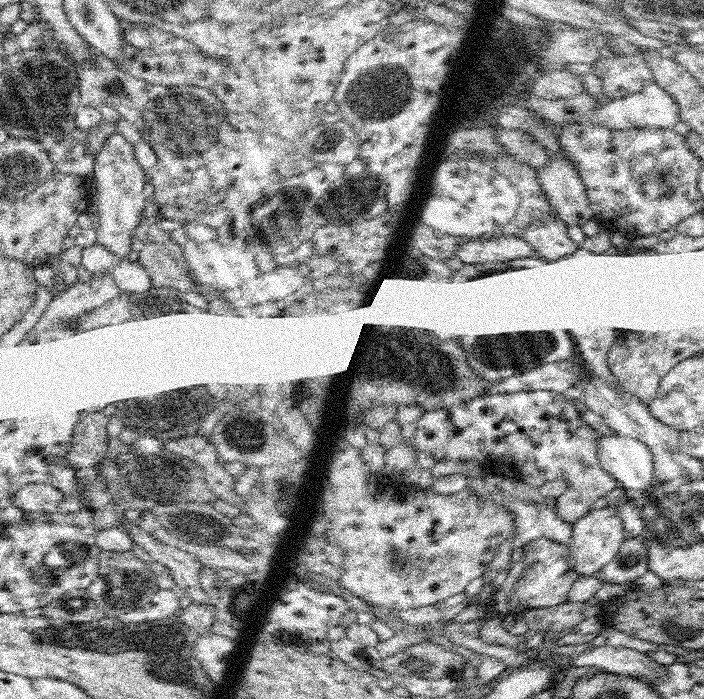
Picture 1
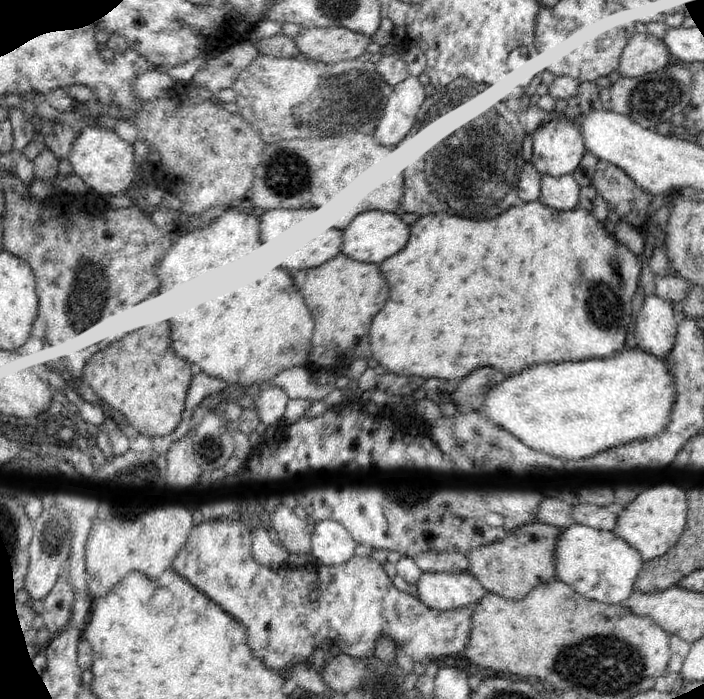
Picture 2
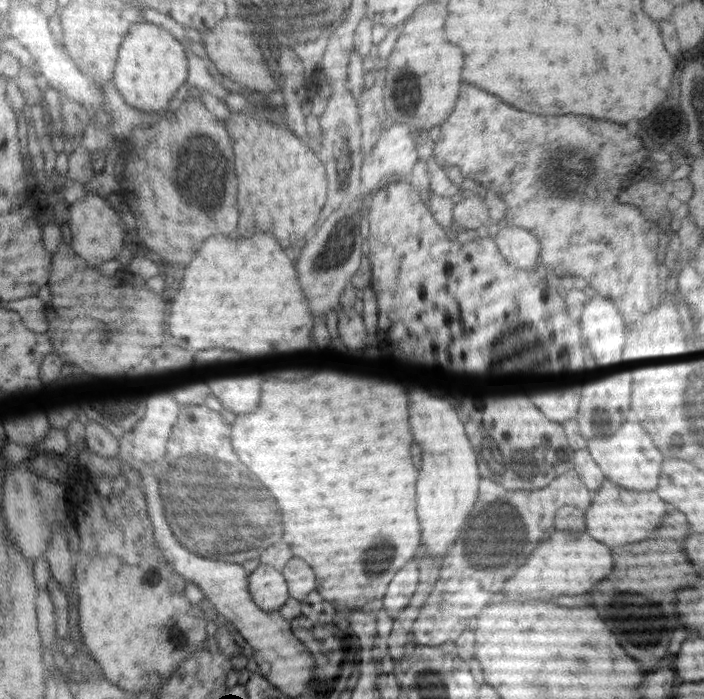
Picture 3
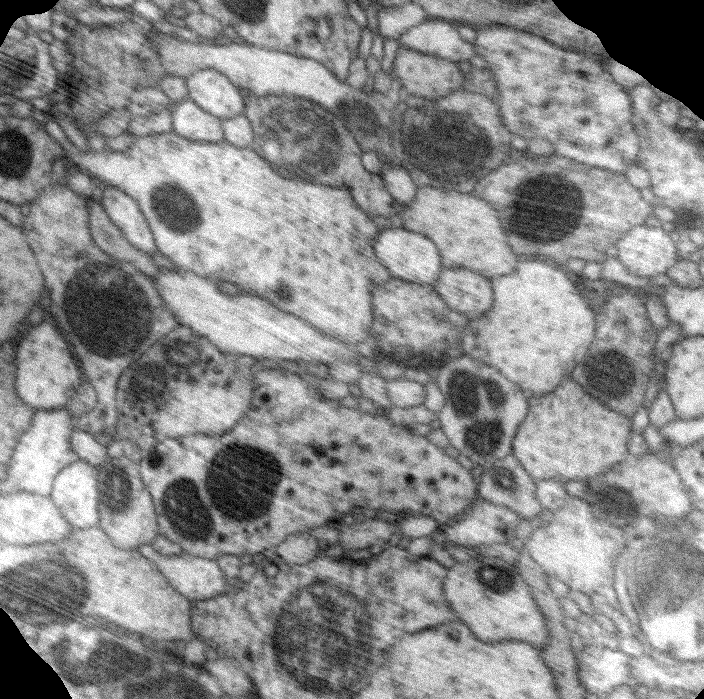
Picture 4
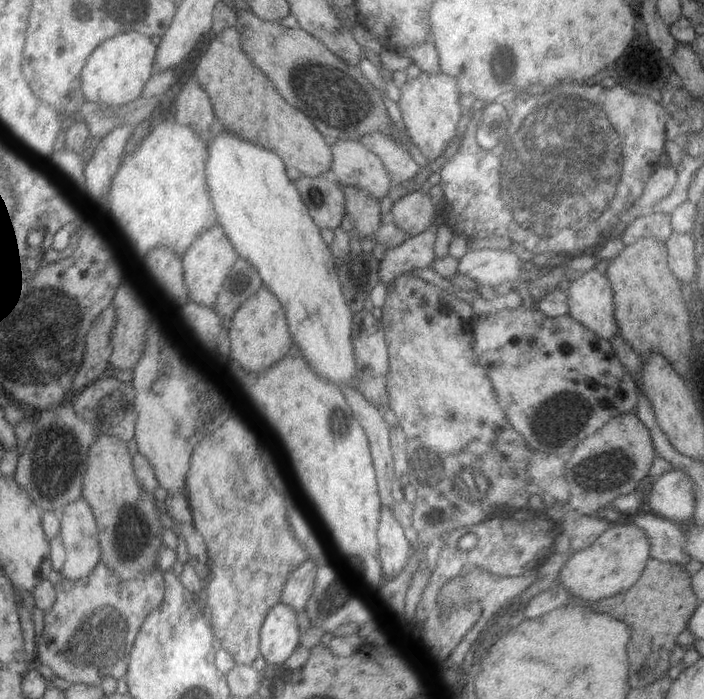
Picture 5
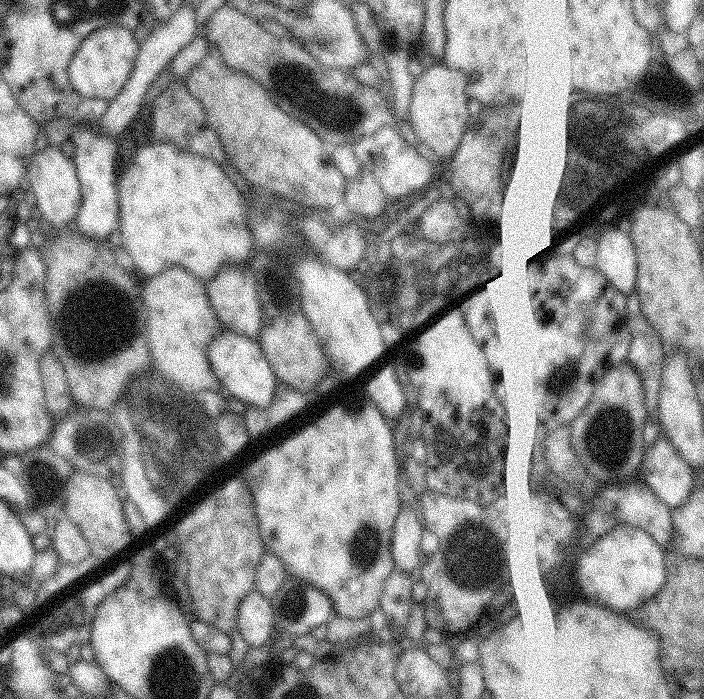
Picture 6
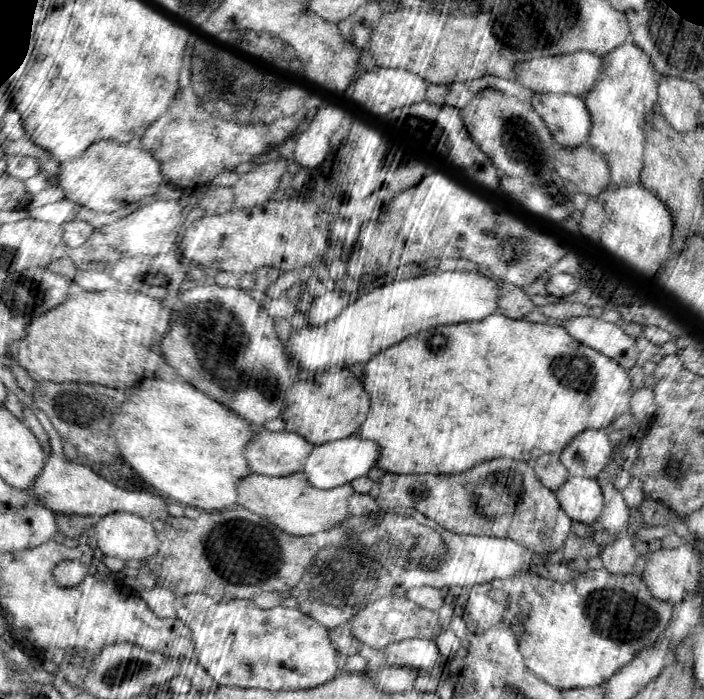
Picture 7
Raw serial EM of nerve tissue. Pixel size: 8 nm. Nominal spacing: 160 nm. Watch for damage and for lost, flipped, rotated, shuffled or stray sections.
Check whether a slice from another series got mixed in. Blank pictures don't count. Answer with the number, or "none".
1

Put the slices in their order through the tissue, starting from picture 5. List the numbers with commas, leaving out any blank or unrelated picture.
5, 6, 7, 4, 3, 2

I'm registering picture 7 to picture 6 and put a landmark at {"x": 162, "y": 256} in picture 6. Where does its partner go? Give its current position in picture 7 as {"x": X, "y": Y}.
{"x": 208, "y": 485}

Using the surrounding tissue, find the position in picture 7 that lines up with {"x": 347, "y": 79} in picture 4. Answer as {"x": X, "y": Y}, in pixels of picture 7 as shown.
{"x": 466, "y": 585}

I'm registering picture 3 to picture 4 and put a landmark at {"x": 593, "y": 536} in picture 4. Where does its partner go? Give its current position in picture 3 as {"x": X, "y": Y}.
{"x": 321, "y": 74}

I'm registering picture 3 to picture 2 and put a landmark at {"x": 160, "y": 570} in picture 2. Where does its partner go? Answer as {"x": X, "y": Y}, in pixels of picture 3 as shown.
{"x": 461, "y": 72}

